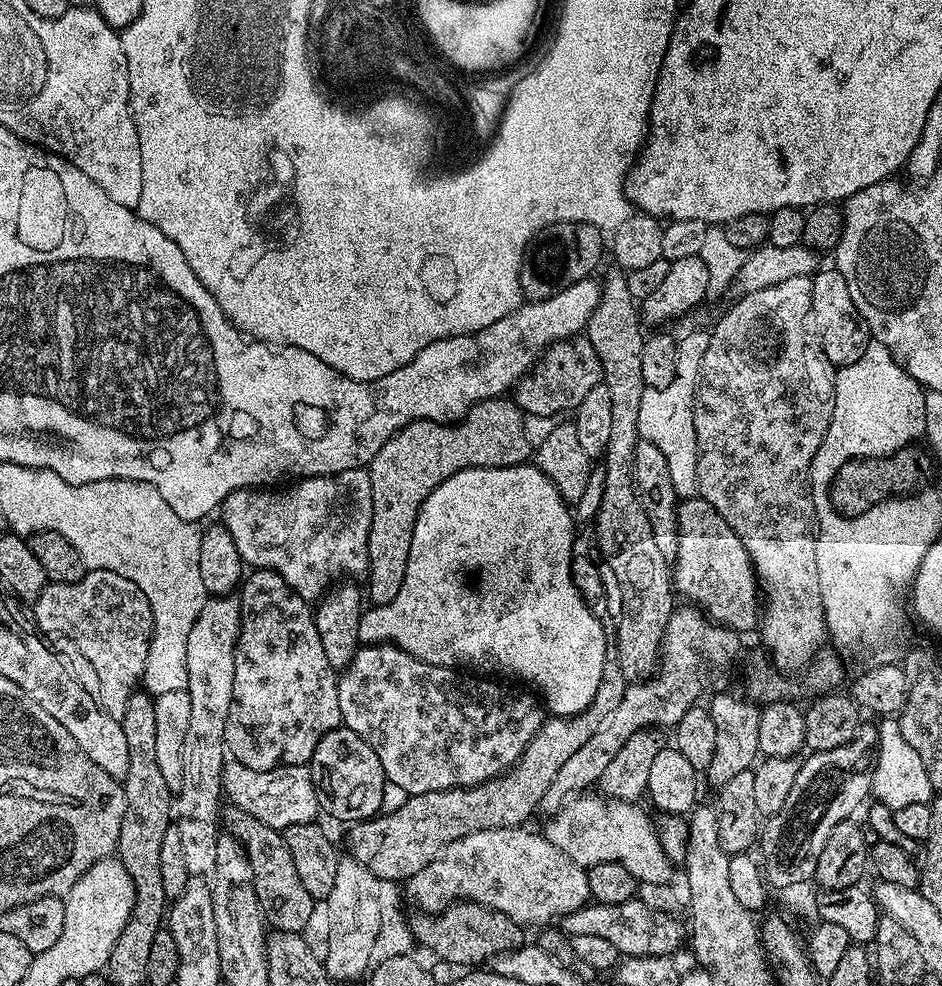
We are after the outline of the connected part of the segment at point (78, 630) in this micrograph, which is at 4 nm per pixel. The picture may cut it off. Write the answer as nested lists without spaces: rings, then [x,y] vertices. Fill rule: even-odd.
[[[94,568],[85,571],[78,582],[49,582],[34,602],[34,619],[41,632],[72,640],[82,650],[98,674],[104,708],[116,720],[123,720],[126,702],[141,683],[152,641],[152,607],[146,594],[130,578]]]

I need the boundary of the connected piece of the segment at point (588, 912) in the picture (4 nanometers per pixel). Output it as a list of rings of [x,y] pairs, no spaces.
[[[638,898],[621,904],[598,904],[589,902],[584,907],[566,914],[558,924],[560,931],[570,937],[578,934],[595,934],[598,938],[610,938],[621,957],[629,956],[671,956],[686,940],[686,924],[671,912],[656,910],[646,906]]]

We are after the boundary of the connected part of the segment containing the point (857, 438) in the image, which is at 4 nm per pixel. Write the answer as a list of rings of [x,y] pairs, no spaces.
[[[869,339],[866,350],[858,362],[843,365],[835,373],[836,393],[834,394],[834,410],[830,418],[830,426],[822,438],[822,446],[812,459],[808,471],[808,482],[813,493],[822,494],[829,491],[829,485],[838,474],[838,470],[846,462],[859,460],[865,456],[891,456],[907,448],[916,439],[924,436],[926,418],[924,417],[925,389],[910,375],[896,359],[892,357],[888,348],[874,339]]]

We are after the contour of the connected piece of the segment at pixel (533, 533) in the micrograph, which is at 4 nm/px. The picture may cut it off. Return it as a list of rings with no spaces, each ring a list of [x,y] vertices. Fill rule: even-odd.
[[[525,462],[505,468],[467,468],[446,478],[446,482],[442,482],[442,486],[438,486],[426,498],[414,522],[414,534],[410,538],[410,558],[406,562],[406,578],[402,578],[402,590],[398,590],[394,602],[369,607],[369,612],[367,609],[361,615],[358,622],[361,645],[393,644],[427,664],[471,670],[476,674],[495,674],[535,690],[552,716],[577,716],[590,706],[590,702],[594,702],[594,694],[598,694],[598,682],[602,682],[602,670],[606,666],[606,654],[610,650],[610,636],[609,633],[608,636],[604,633],[607,632],[606,625],[592,613],[590,606],[586,606],[582,594],[578,594],[578,586],[574,586],[574,578],[570,574],[574,539],[572,524],[574,525],[574,512],[569,501],[560,497],[554,482],[550,482],[550,478],[546,478],[546,474],[542,474],[535,463]]]

